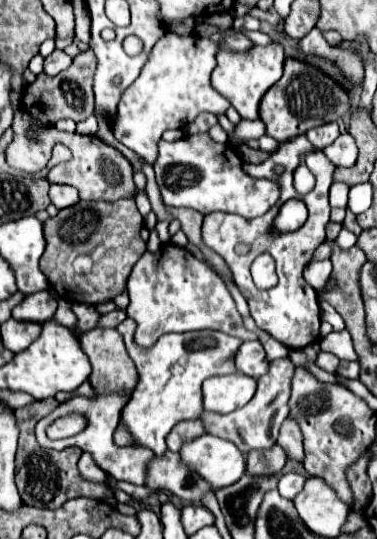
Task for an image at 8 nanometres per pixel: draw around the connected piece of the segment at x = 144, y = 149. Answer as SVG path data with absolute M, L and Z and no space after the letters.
M167 31L149 53L149 61L141 75L129 89L125 89L119 101L113 125L115 139L153 165L157 159L157 143L165 129L183 129L187 121L193 121L205 111L215 115L227 111L231 103L225 101L225 97L209 83L209 75L215 69L215 57L221 49L249 51L251 47L251 39L243 33L233 33L221 41L211 41L209 37L199 37L195 33L183 37L175 31Z

